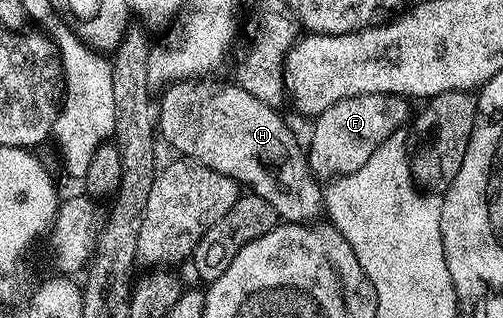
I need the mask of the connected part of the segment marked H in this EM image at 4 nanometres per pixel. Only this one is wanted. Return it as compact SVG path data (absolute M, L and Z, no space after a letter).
M178 81L162 93L158 111L160 137L164 137L178 151L178 155L198 161L216 173L231 177L244 187L251 186L250 191L269 202L284 223L308 223L316 219L324 205L324 191L309 164L308 153L302 141L300 144L281 116L282 113L259 101L259 98L252 97L238 84L209 88L201 83L203 82Z

